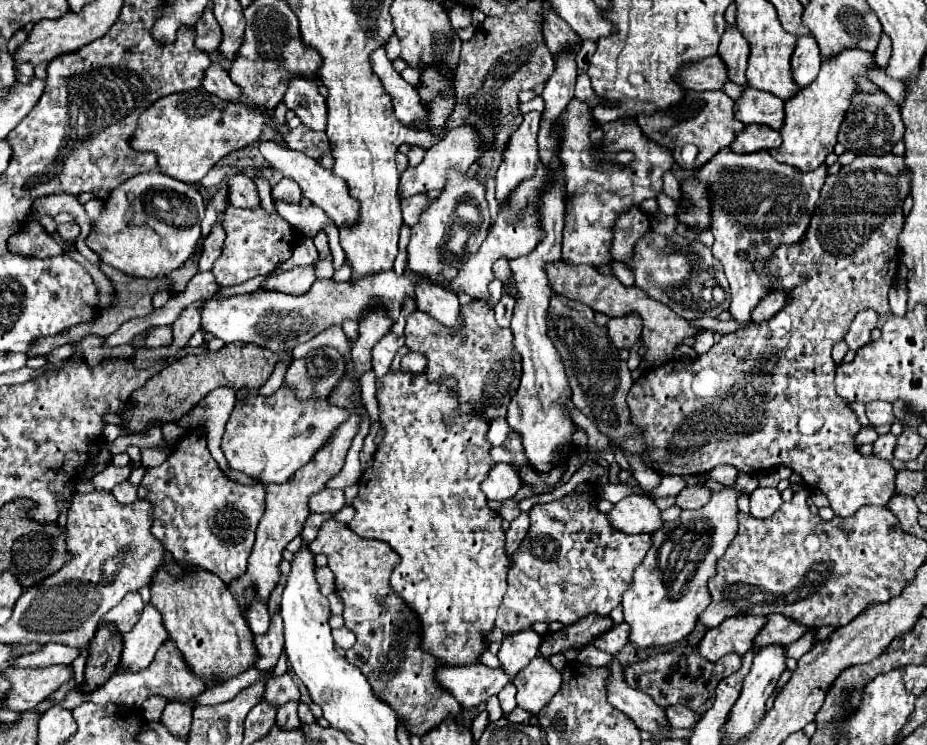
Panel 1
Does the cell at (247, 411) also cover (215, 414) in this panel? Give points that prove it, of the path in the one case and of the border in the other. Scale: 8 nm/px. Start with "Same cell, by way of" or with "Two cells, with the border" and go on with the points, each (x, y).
Two cells, with the border (237, 403), (236, 408), (234, 408), (234, 411), (231, 413), (231, 416), (227, 421), (221, 443), (221, 449), (225, 454), (229, 468)

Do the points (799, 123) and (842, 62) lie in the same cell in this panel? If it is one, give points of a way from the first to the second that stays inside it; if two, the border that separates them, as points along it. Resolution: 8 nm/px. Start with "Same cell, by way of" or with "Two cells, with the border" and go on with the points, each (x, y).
Same cell, by way of (809, 116)

